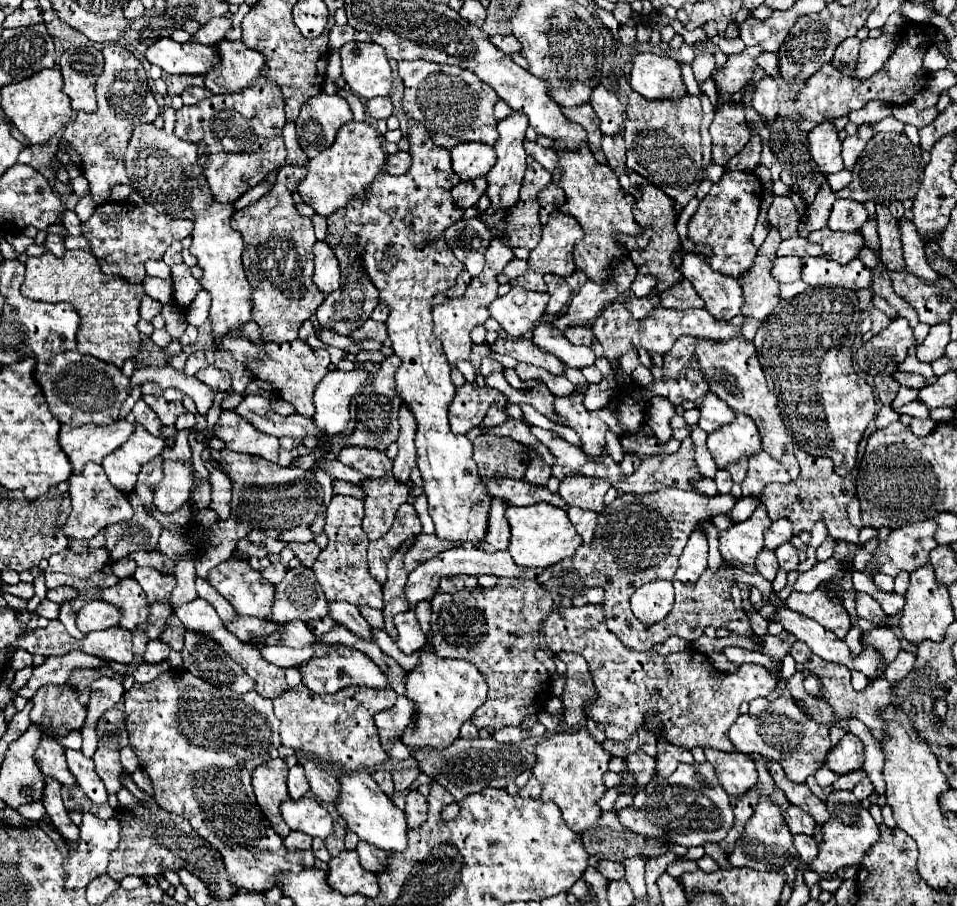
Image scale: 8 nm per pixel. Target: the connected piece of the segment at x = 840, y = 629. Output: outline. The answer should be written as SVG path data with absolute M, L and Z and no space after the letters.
M820 589L812 593L792 591L790 597L784 601L784 607L818 621L822 627L830 629L840 639L844 639L850 629L850 619L844 607L832 603L830 597Z

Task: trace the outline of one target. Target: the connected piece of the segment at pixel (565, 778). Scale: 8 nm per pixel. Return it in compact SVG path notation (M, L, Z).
M574 731L574 733L556 733L536 745L534 755L538 757L532 773L542 783L542 801L554 801L560 811L564 823L574 831L582 833L590 827L594 827L602 815L602 809L598 807L598 799L604 795L606 787L602 781L602 775L608 769L610 755L606 755L604 747L594 741L594 737L586 731Z

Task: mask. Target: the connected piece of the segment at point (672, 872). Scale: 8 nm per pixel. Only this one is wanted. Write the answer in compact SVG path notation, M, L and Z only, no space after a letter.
M674 861L674 863L670 863L668 867L666 867L666 873L670 875L670 877L674 877L674 879L680 879L684 873L688 873L688 871L696 871L698 867L696 867L696 863L694 861Z

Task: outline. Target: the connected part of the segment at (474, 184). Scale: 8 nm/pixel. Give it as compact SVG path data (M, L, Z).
M478 177L478 179L472 179L472 181L460 181L452 189L452 199L458 207L468 209L468 207L474 207L484 193L486 193L486 179Z

